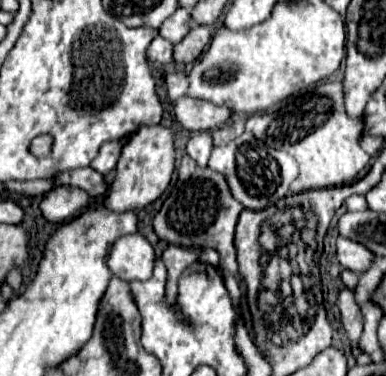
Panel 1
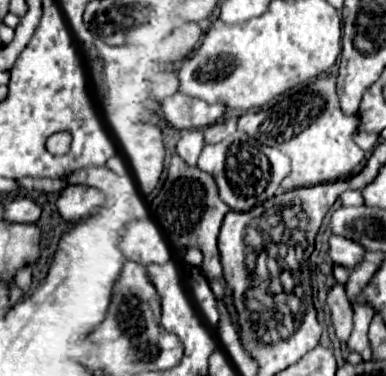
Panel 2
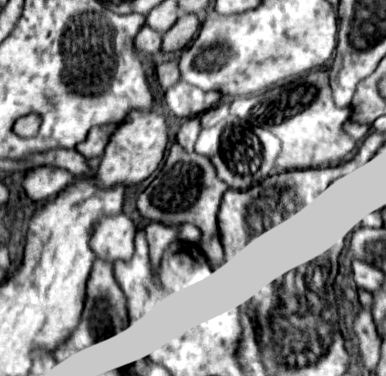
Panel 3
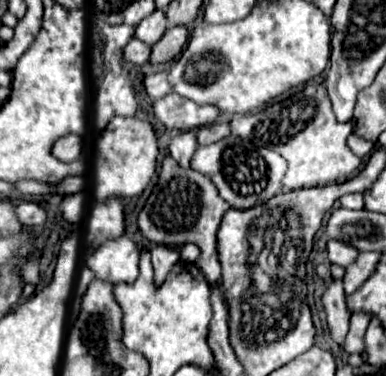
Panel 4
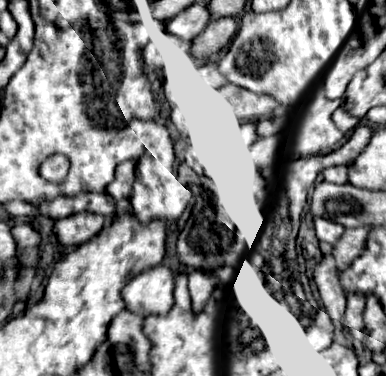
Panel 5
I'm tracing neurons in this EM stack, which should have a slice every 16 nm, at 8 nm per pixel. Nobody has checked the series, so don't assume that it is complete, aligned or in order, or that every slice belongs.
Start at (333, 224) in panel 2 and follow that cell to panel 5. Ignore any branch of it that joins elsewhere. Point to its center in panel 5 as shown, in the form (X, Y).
(347, 207)

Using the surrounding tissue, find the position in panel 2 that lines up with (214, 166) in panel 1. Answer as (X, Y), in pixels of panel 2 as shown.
(203, 165)

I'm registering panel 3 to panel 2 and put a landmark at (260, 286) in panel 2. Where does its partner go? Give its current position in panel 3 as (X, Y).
(286, 304)

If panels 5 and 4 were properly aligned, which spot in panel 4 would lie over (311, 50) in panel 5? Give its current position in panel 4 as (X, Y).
(275, 60)

